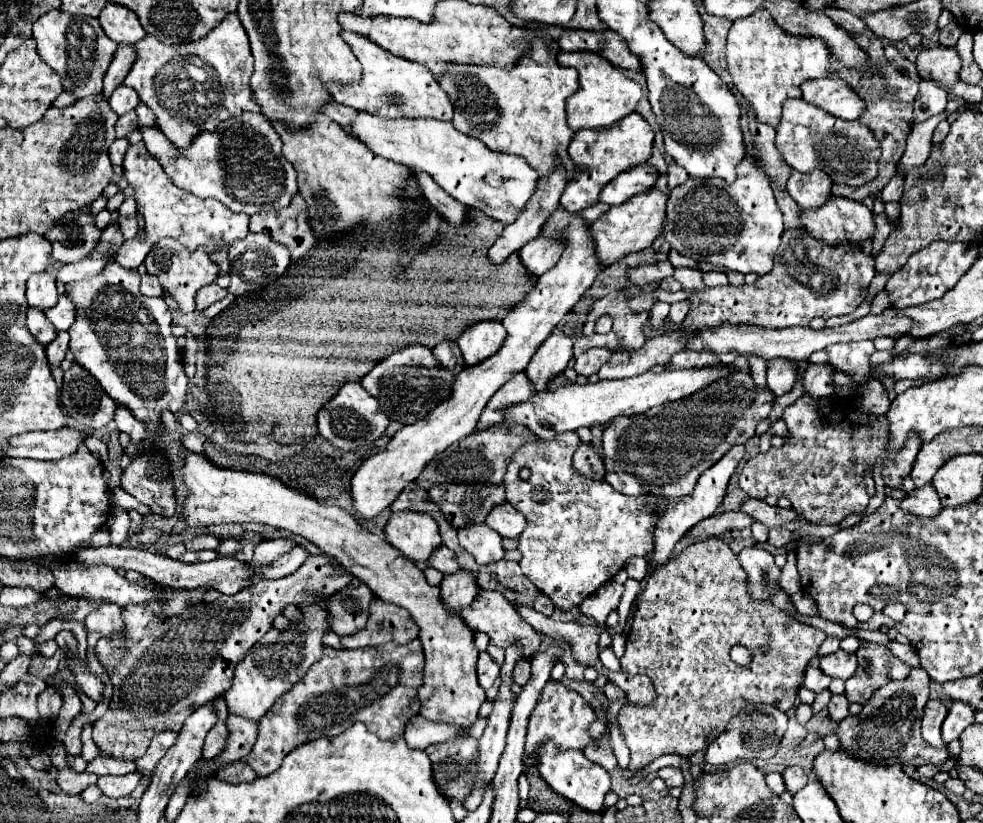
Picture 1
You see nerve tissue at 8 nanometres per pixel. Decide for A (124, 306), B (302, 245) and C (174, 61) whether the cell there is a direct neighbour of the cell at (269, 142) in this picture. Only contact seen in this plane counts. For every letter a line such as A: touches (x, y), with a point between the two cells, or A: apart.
A: apart
B: touches (277, 209)
C: touches (203, 131)

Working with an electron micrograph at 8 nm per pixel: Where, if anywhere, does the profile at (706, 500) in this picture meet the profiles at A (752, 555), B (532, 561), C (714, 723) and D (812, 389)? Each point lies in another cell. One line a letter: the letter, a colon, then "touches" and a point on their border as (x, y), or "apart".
A: apart
B: touches (653, 537)
C: touches (661, 567)
D: apart

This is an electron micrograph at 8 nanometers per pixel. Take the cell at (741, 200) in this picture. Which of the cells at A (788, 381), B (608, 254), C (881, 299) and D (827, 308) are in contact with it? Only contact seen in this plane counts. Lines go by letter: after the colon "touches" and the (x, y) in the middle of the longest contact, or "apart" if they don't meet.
A: apart
B: touches (665, 213)
C: apart
D: touches (771, 269)

